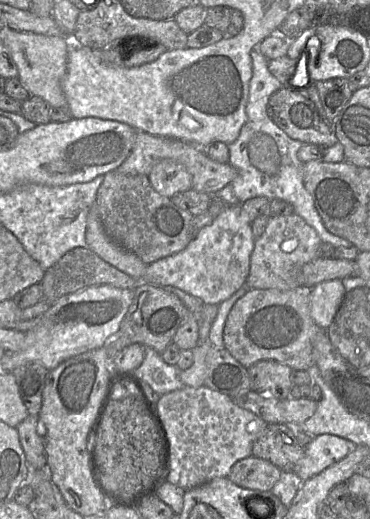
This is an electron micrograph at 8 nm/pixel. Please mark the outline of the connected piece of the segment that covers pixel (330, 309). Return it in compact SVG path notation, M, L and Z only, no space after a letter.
M341 279L326 280L312 287L310 316L323 329L332 323L346 293Z

